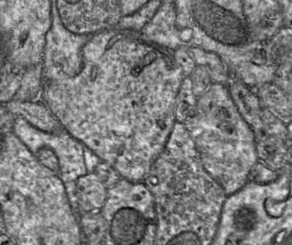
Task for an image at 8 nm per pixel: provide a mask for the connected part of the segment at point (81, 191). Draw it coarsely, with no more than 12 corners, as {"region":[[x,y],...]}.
{"region":[[96,172],[77,180],[77,216],[101,211],[107,188]]}

